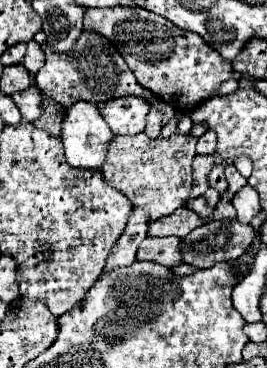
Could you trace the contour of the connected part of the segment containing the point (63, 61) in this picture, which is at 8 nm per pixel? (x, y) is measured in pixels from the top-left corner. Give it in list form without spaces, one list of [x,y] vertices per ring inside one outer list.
[[[82,31],[74,47],[64,53],[56,53],[48,45],[44,45],[42,49],[46,53],[46,63],[36,75],[36,85],[48,97],[60,103],[64,109],[72,107],[76,101],[90,101],[98,105],[98,103],[106,103],[110,99],[118,99],[124,95],[140,95],[142,99],[148,99],[152,107],[160,107],[160,111],[164,113],[164,123],[168,123],[170,117],[174,115],[174,109],[168,103],[158,103],[154,95],[150,95],[146,89],[140,87],[130,67],[126,65],[124,57],[104,35],[94,33],[94,31]]]

